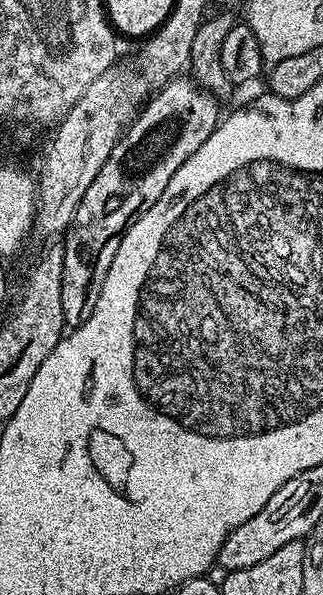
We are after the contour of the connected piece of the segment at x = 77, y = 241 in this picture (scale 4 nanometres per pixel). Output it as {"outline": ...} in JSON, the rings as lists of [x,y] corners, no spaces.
{"outline":[[[190,77],[172,78],[154,93],[128,125],[101,172],[97,172],[97,180],[93,180],[85,196],[81,196],[81,204],[66,231],[67,242],[62,243],[65,272],[61,280],[61,308],[68,327],[85,324],[85,320],[93,316],[97,296],[101,296],[101,284],[105,284],[109,264],[113,264],[113,256],[117,256],[123,233],[157,204],[161,192],[165,192],[169,180],[173,180],[173,172],[209,140],[221,121],[220,99]]]}

